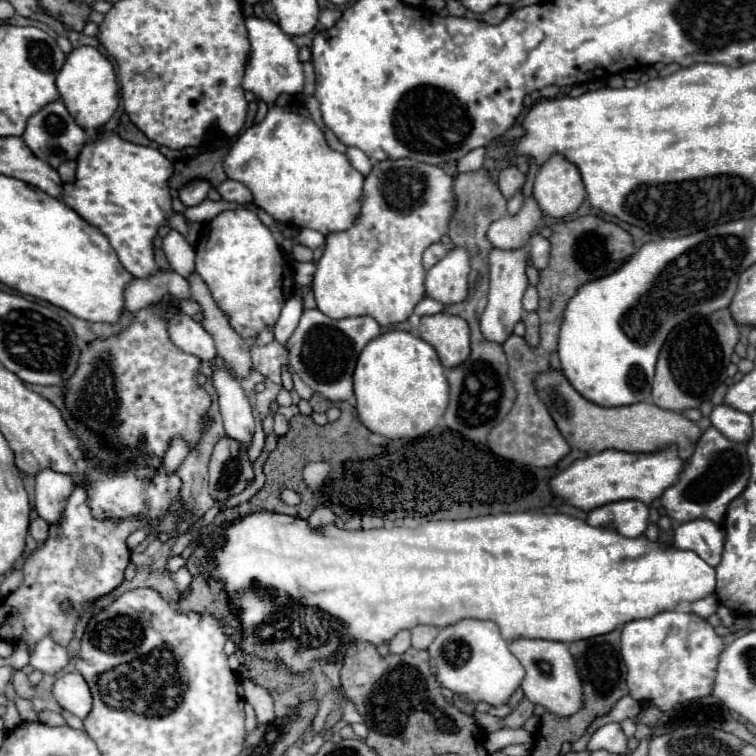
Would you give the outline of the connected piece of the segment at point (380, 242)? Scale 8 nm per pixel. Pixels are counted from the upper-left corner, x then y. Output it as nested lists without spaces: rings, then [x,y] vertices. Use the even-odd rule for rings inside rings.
[[[386,159],[376,163],[364,181],[362,215],[356,219],[354,227],[326,237],[326,249],[314,273],[314,297],[318,309],[332,319],[370,315],[380,325],[406,321],[416,303],[424,297],[426,271],[422,267],[422,253],[446,235],[452,201],[452,177],[440,167],[418,163],[414,159]]]

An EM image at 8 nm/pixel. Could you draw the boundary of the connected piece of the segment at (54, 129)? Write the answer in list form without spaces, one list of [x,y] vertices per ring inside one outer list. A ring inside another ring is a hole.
[[[56,99],[48,105],[44,105],[38,113],[34,113],[28,119],[22,139],[38,159],[50,163],[52,167],[58,167],[62,161],[70,161],[70,159],[78,157],[78,153],[80,153],[80,149],[84,147],[84,141],[86,141],[86,131],[74,123],[74,119],[66,111],[64,103],[60,99]]]

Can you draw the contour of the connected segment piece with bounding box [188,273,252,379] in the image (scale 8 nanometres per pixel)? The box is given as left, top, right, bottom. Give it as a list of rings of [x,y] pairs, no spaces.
[[[192,273],[188,277],[190,285],[190,297],[196,301],[202,309],[202,327],[212,335],[216,343],[218,357],[222,357],[234,371],[236,377],[246,377],[250,373],[252,361],[250,361],[250,351],[248,351],[248,341],[244,341],[228,323],[226,315],[218,309],[214,303],[206,283],[198,273]]]

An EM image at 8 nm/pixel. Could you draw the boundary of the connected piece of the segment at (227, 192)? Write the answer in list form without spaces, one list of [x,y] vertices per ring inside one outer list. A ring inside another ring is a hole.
[[[226,179],[224,183],[220,183],[216,187],[216,191],[220,193],[220,197],[224,201],[230,201],[230,203],[238,203],[238,205],[248,205],[252,203],[252,193],[238,181],[232,181],[232,179]]]

